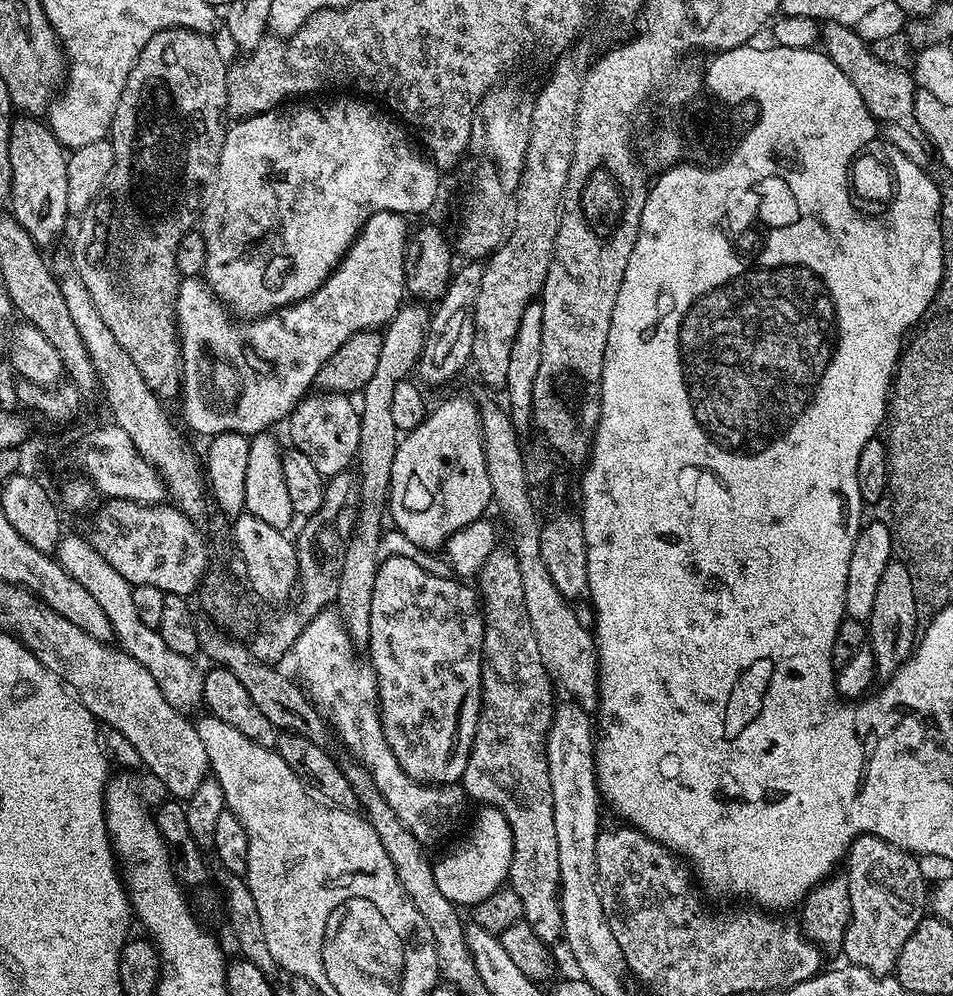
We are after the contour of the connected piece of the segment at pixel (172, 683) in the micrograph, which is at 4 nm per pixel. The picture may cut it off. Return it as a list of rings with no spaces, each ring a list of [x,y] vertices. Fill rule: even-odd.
[[[64,536],[59,537],[55,559],[60,561],[60,565],[66,570],[66,574],[70,574],[77,580],[82,587],[93,596],[98,602],[98,606],[102,606],[102,611],[110,618],[115,635],[120,636],[119,647],[137,660],[148,672],[153,676],[154,682],[158,684],[158,689],[165,695],[170,706],[179,709],[185,714],[192,714],[196,707],[204,704],[204,672],[195,663],[197,662],[191,656],[183,656],[177,651],[166,646],[166,641],[162,638],[162,634],[155,628],[146,626],[146,622],[142,622],[142,618],[138,618],[138,610],[134,606],[134,594],[132,593],[133,585],[126,582],[126,578],[122,578],[122,574],[118,574],[118,570],[114,570],[114,566],[110,566],[110,562],[106,562],[100,554],[98,554],[91,541],[80,536]]]

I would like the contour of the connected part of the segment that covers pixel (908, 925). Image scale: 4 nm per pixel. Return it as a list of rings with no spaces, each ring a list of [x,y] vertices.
[[[860,836],[846,857],[846,875],[850,890],[850,926],[846,930],[842,956],[849,965],[865,968],[875,976],[887,976],[895,973],[898,954],[902,954],[902,946],[906,946],[906,938],[914,934],[914,930],[926,919],[925,910],[930,904],[930,888],[924,885],[924,872],[920,869],[921,861],[913,853],[896,848],[877,836]]]

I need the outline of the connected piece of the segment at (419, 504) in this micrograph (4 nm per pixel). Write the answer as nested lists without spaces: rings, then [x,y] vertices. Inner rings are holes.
[[[460,396],[444,400],[397,443],[387,511],[414,547],[440,550],[456,531],[481,519],[492,503],[480,408]]]

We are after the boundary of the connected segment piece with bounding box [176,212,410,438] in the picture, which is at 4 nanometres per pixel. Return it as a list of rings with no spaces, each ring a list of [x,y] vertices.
[[[379,212],[378,214],[374,214],[365,222],[364,229],[356,235],[356,241],[349,246],[348,253],[345,254],[344,259],[340,261],[339,266],[328,275],[328,280],[321,288],[314,290],[305,300],[299,300],[297,304],[289,304],[286,308],[279,308],[277,312],[270,312],[266,316],[241,323],[241,328],[236,325],[239,323],[233,319],[228,309],[221,304],[220,300],[212,293],[212,289],[204,283],[203,279],[181,279],[180,293],[176,296],[176,310],[183,375],[185,377],[212,376],[212,384],[216,387],[217,394],[224,399],[224,405],[221,406],[220,412],[211,412],[211,398],[208,396],[198,397],[197,400],[193,402],[192,409],[188,412],[189,426],[192,427],[194,431],[201,432],[205,438],[222,435],[224,432],[238,432],[251,438],[255,436],[257,432],[269,431],[269,429],[273,427],[271,424],[278,423],[280,419],[281,423],[281,421],[291,413],[297,401],[304,398],[305,394],[311,389],[308,387],[313,387],[319,371],[323,368],[323,364],[330,359],[331,355],[334,354],[351,335],[358,334],[360,331],[366,331],[368,329],[379,329],[381,326],[387,325],[390,319],[401,309],[406,300],[406,289],[404,286],[404,256],[408,252],[410,227],[408,228],[408,224],[404,220],[407,219],[399,212]]]

